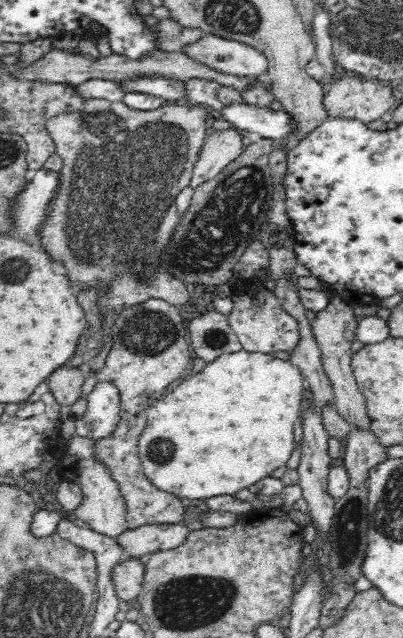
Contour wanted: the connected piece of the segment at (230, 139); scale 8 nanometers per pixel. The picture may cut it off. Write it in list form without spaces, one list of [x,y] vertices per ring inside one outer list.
[[[235,127],[226,130],[216,130],[199,149],[196,163],[194,164],[190,186],[195,188],[215,175],[219,174],[227,164],[234,161],[244,149],[241,136]]]

